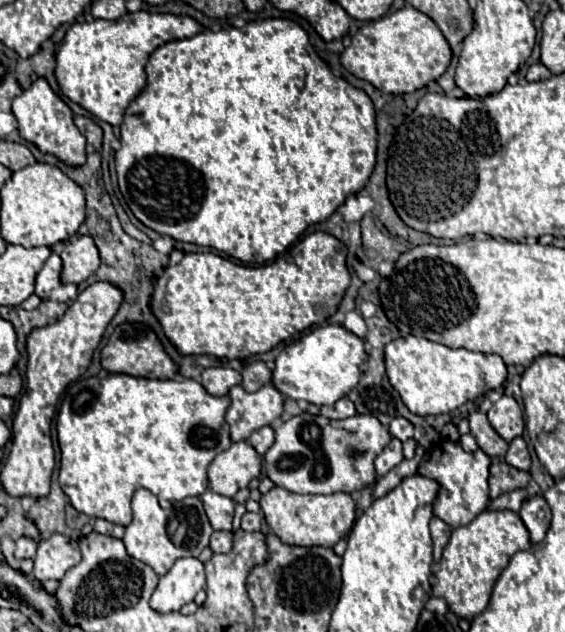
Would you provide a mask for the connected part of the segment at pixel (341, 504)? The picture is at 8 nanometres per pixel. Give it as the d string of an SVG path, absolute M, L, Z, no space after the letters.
M274 486L260 500L262 512L270 530L286 544L292 546L326 546L332 548L338 540L346 538L354 520L356 520L356 504L350 494L338 492L330 496L304 496L294 494L286 488Z

